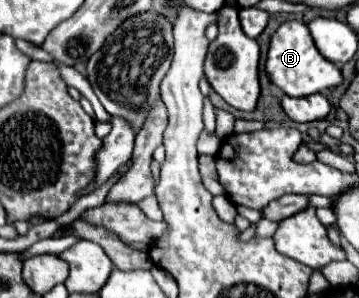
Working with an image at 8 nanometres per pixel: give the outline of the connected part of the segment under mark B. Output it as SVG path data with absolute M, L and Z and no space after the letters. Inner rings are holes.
M298 20L284 22L276 30L276 34L272 36L270 50L268 50L268 60L266 60L266 72L268 72L268 78L278 88L282 88L288 96L294 96L294 98L316 94L316 92L322 92L326 88L334 88L334 86L342 84L340 68L336 64L332 64L330 60L326 60L314 48L308 26L304 22L298 22Z

